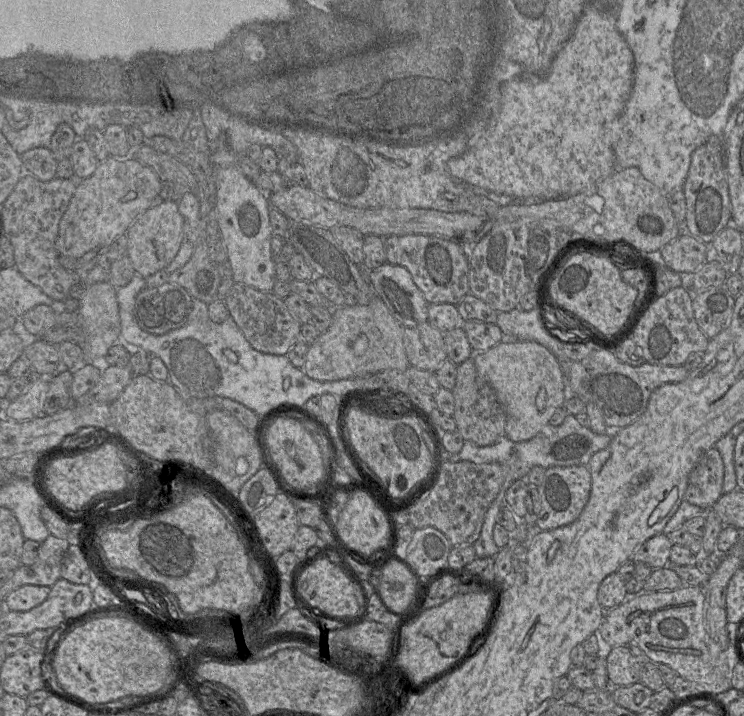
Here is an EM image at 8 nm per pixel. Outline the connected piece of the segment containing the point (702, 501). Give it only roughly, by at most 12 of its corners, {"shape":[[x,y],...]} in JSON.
{"shape":[[714,447],[696,463],[684,499],[709,510],[723,495]]}

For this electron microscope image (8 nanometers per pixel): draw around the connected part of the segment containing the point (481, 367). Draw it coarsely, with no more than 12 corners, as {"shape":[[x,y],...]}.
{"shape":[[535,341],[474,353],[506,415],[534,438],[564,406],[554,354]]}

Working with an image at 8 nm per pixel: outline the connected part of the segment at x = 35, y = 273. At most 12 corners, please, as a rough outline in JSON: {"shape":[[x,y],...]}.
{"shape":[[24,173],[1,205],[15,267],[57,302],[84,276],[56,249],[76,179]]}

